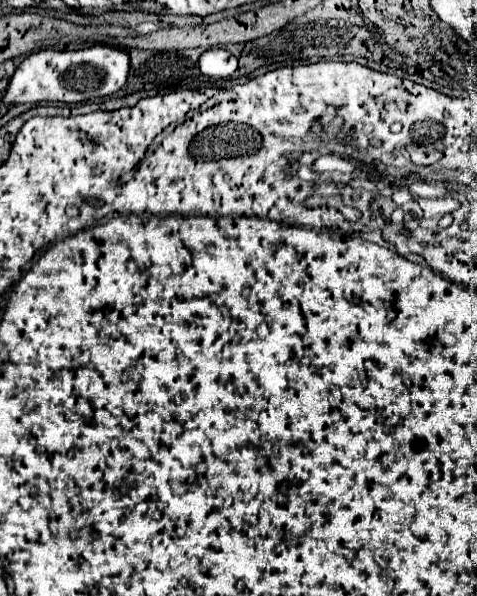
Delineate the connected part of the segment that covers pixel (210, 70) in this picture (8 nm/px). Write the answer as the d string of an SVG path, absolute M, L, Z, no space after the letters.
M216 47L216 49L208 49L200 55L200 71L202 75L206 77L216 77L216 79L226 79L230 77L234 71L238 69L238 59L222 49L222 47Z

